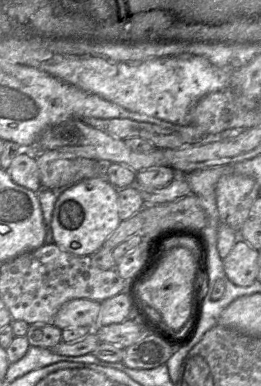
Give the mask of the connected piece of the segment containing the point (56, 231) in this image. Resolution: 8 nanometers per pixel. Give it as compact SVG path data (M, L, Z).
M96 176L81 180L58 194L51 228L54 243L62 250L92 256L103 247L120 222L118 189L105 176Z

